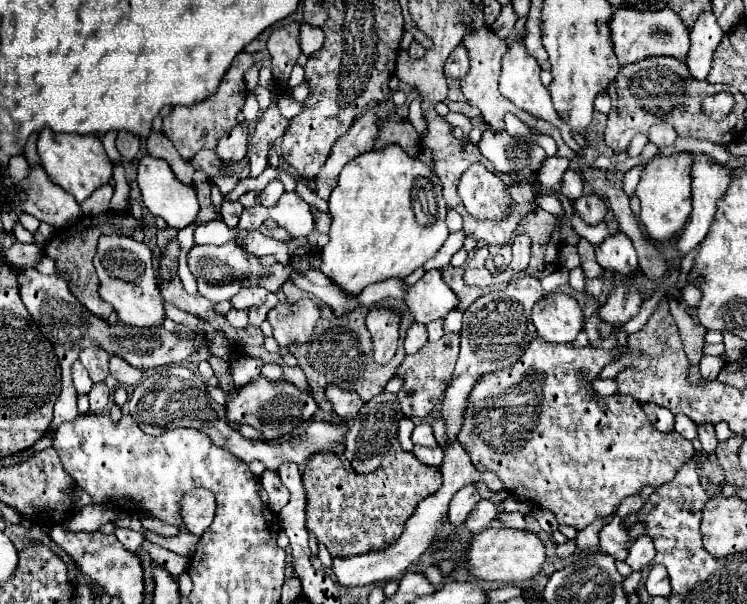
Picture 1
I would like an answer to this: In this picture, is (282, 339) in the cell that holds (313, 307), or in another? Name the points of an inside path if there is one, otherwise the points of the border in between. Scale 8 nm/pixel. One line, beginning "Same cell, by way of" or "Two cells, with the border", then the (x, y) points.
Same cell, by way of (296, 325)

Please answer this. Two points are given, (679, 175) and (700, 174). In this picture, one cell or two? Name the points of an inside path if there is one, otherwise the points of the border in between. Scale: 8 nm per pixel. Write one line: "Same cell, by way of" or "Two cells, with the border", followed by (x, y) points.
Two cells, with the border (681, 233), (686, 228), (686, 225), (690, 220), (690, 215), (692, 212), (692, 180), (690, 177), (690, 169), (692, 166), (691, 154)

